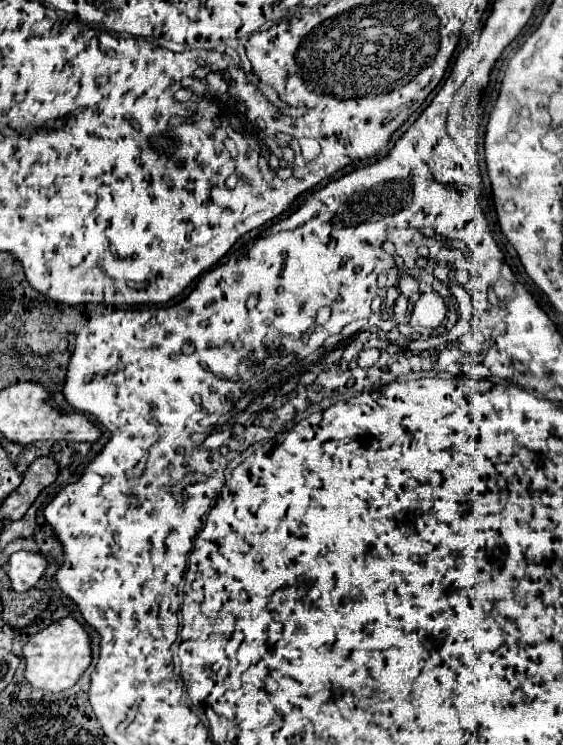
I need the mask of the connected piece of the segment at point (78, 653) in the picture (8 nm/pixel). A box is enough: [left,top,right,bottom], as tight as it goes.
[22,617,90,693]

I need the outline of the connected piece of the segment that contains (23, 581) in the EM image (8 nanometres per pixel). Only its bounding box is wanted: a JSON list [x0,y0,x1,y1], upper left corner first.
[6,551,46,593]

